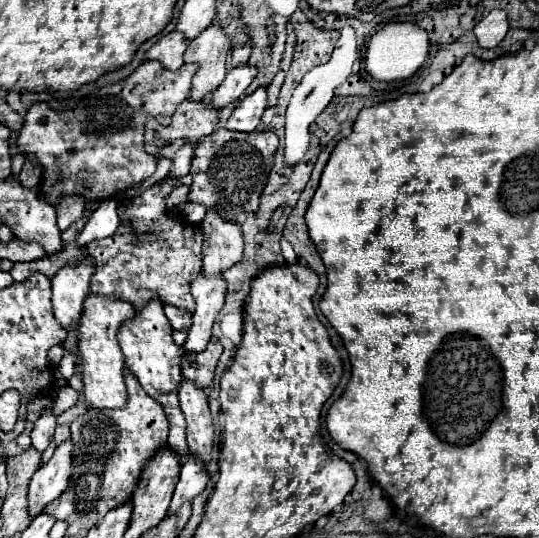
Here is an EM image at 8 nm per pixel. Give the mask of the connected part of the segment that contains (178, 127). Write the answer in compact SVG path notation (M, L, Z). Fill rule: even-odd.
M185 99L173 113L173 121L169 127L157 127L157 129L149 127L145 131L145 143L155 145L157 139L165 141L167 145L173 143L175 139L197 143L217 129L217 119L219 119L217 109L213 109L205 103L197 105L189 99Z

